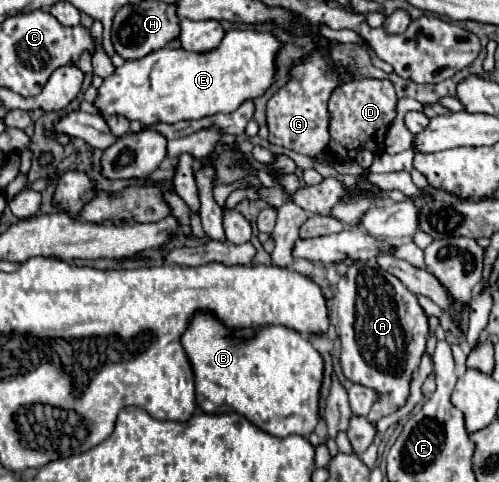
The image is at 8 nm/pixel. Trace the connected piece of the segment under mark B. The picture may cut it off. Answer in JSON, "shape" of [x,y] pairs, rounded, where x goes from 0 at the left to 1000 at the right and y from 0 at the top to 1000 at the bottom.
{"shape":[[[399,647],[363,710],[387,755],[395,842],[407,855],[479,855],[547,905],[619,905],[639,880],[647,743],[599,689],[535,676],[491,710],[459,701],[459,685],[431,656]]]}

